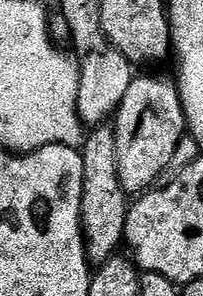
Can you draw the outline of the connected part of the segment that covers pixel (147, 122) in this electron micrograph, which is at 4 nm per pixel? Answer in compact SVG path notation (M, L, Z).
M135 76L125 98L113 115L117 136L117 168L123 190L128 196L138 196L155 186L157 176L169 168L173 151L187 134L187 121L179 87L167 78Z

